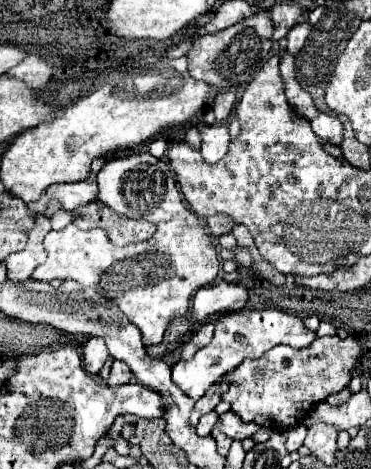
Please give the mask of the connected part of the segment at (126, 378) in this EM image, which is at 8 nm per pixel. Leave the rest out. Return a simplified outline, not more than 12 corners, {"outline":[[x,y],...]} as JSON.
{"outline":[[114,360],[106,384],[122,386],[132,380],[124,362]]}

